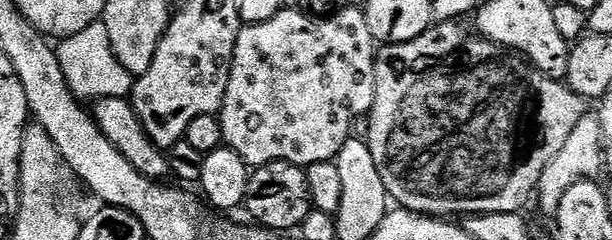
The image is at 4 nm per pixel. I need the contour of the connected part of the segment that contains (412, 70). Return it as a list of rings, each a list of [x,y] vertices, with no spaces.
[[[457,21],[434,23],[419,37],[415,37],[415,41],[391,43],[378,50],[375,61],[375,101],[373,110],[367,116],[367,122],[369,122],[367,142],[379,176],[382,177],[383,185],[386,187],[388,198],[398,208],[413,211],[422,217],[518,213],[528,199],[534,198],[543,169],[547,169],[547,165],[556,157],[559,149],[563,149],[563,145],[567,145],[567,137],[571,137],[571,129],[575,129],[575,125],[579,125],[579,121],[584,115],[590,114],[591,103],[579,93],[575,93],[562,80],[550,79],[544,71],[538,71],[532,63],[510,51],[509,48],[500,47],[498,43],[491,43],[488,39],[480,37],[469,39],[468,33],[460,27],[461,25]]]

